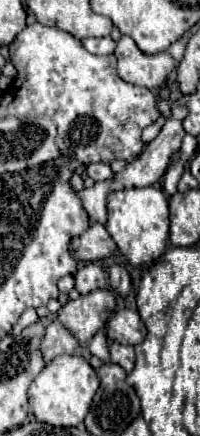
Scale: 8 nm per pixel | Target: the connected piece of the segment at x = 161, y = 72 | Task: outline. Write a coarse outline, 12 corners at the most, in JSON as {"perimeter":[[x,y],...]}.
{"perimeter":[[130,36],[114,50],[118,76],[134,86],[158,90],[174,58],[144,54]]}

